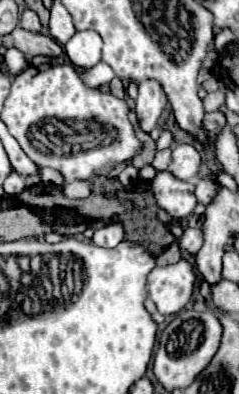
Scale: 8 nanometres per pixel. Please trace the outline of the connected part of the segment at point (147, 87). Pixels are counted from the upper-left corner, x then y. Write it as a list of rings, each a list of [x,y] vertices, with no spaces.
[[[145,80],[139,84],[139,96],[137,96],[135,114],[139,120],[139,126],[143,132],[151,132],[157,126],[157,120],[167,104],[167,98],[163,94],[163,88],[155,80]]]

